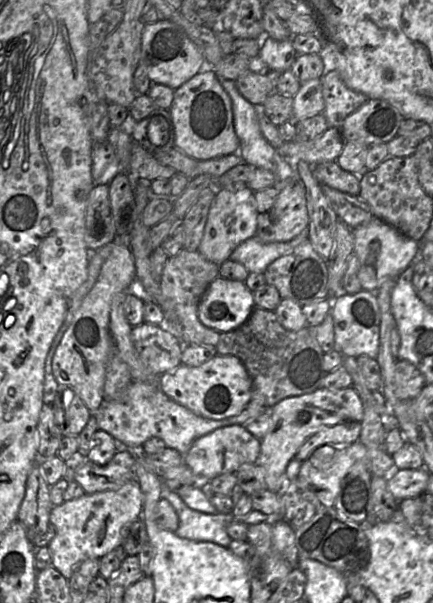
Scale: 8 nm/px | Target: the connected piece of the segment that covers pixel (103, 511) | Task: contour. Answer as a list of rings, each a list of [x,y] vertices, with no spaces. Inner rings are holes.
[[[137,480],[127,482],[118,490],[85,493],[78,499],[54,506],[49,517],[54,536],[48,544],[52,567],[69,580],[81,562],[100,559],[121,546],[130,525],[142,519],[142,511],[143,493]]]

